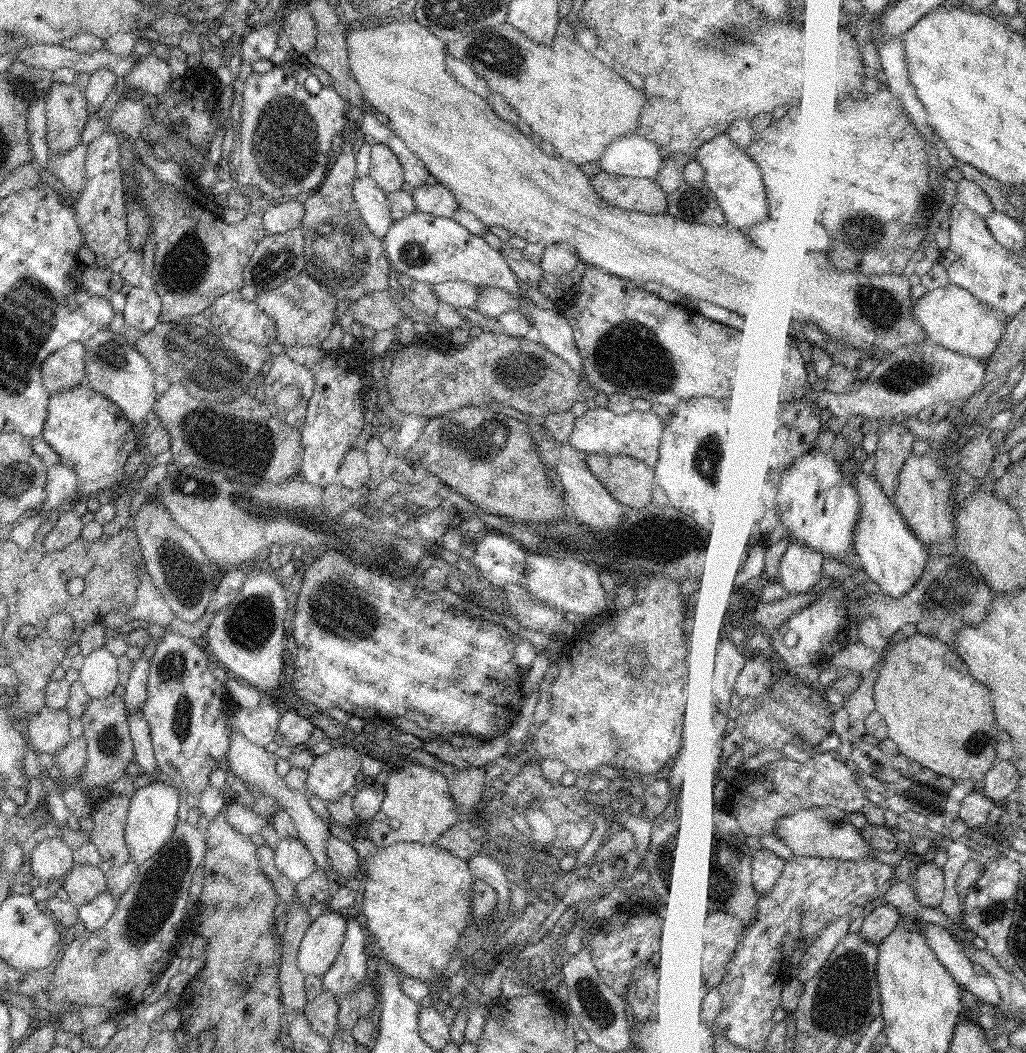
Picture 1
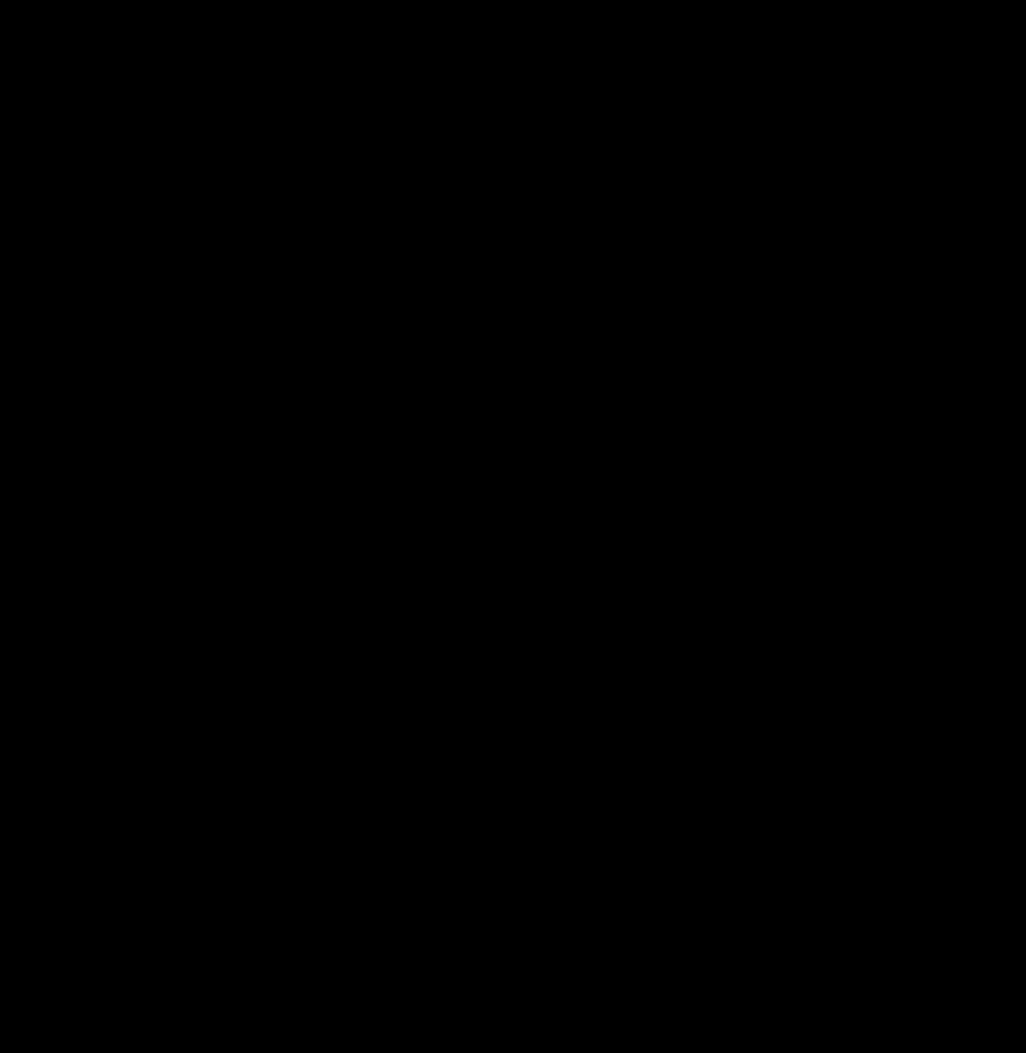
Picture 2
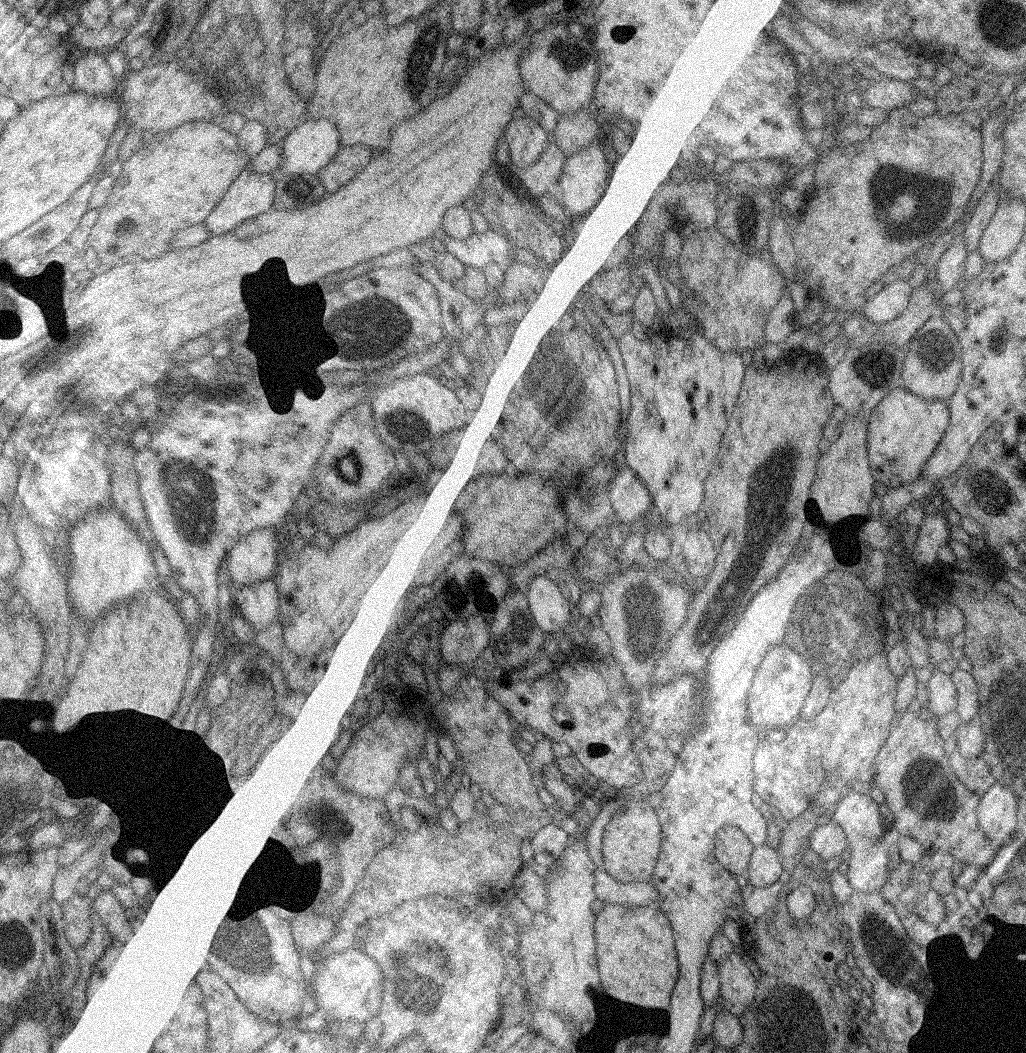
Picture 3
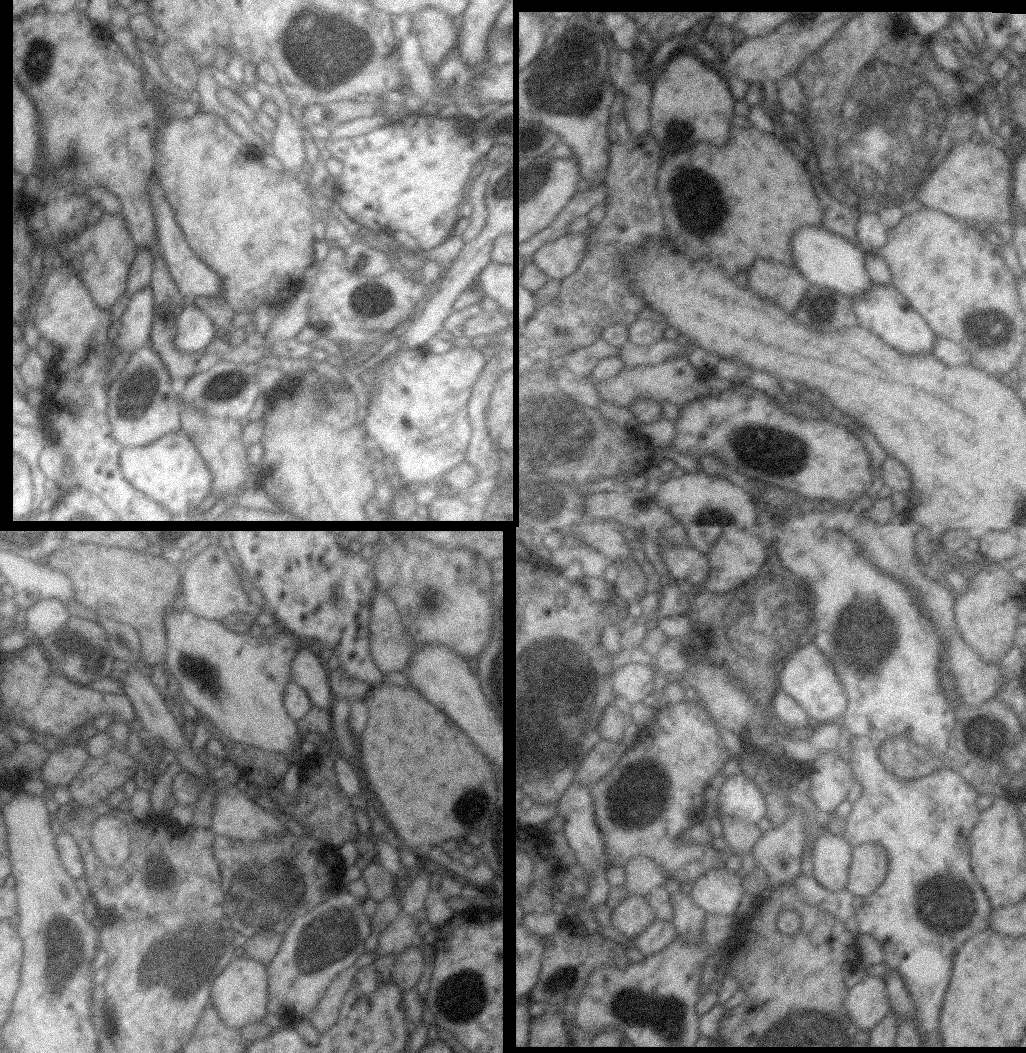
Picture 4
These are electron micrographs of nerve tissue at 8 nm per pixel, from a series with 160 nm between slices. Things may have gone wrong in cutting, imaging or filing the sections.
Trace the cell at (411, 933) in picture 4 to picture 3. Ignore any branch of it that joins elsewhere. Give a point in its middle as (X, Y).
(105, 904)

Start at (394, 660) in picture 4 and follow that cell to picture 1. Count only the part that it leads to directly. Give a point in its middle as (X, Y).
(893, 444)

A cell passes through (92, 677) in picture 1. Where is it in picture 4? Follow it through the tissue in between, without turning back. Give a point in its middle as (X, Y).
(636, 683)

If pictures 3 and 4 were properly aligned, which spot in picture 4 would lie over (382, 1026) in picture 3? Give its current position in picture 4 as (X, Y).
(204, 1033)

